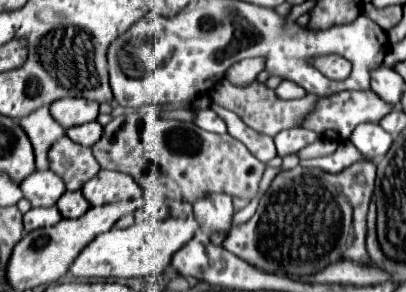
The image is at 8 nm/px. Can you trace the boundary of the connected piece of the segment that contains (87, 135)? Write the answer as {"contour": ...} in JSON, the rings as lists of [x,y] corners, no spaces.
{"contour":[[[88,122],[84,126],[74,126],[66,130],[66,136],[82,146],[96,144],[96,140],[100,140],[100,134],[102,134],[102,126],[98,122]]]}

